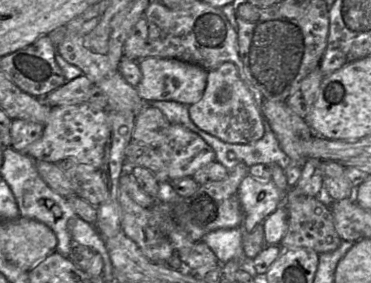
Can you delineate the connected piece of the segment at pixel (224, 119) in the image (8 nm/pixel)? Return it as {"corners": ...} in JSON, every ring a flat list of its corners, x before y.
{"corners":[[225,62,208,71,207,85,202,98,188,106,191,121,201,130,232,144,249,144,265,134,265,119,257,109,247,83,241,78,237,67]]}

